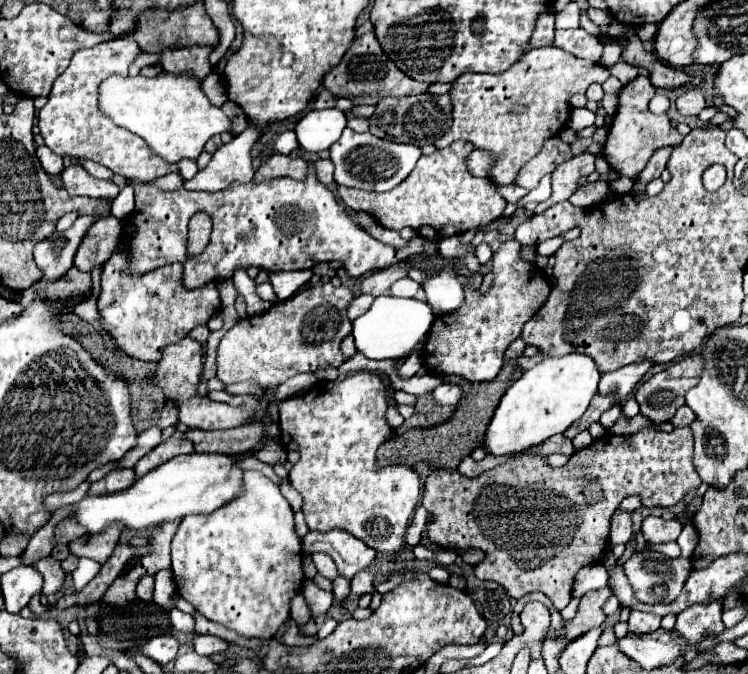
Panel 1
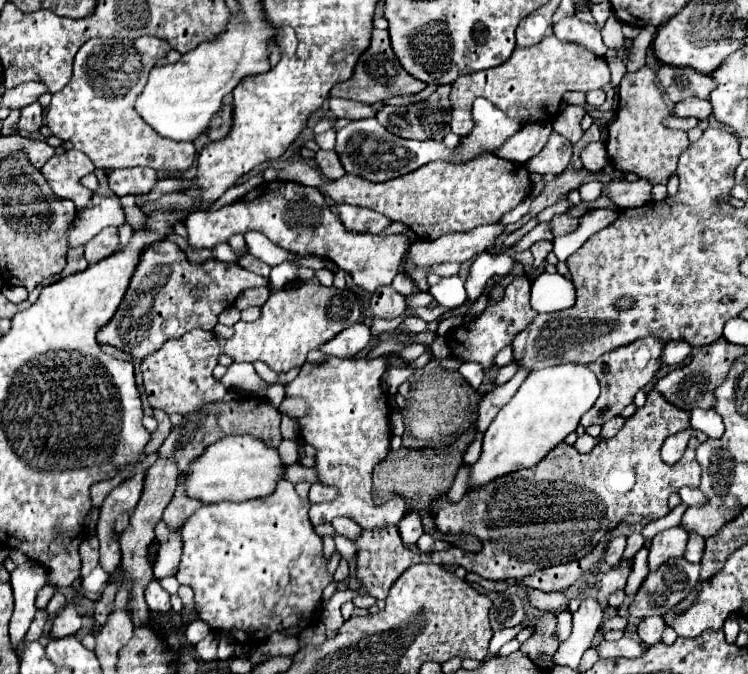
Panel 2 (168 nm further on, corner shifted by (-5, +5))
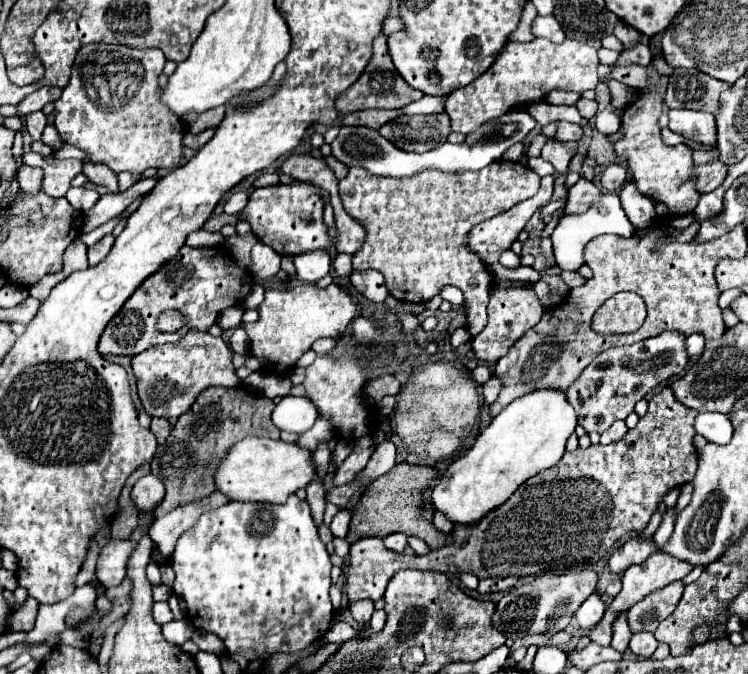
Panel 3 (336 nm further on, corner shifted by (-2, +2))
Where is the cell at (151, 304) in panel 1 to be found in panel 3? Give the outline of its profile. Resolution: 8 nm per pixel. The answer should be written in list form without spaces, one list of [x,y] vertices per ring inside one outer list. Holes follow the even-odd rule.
[[[184,245],[174,259],[164,263],[156,273],[152,273],[124,303],[124,307],[116,313],[116,317],[104,329],[98,351],[102,355],[136,355],[144,349],[150,349],[160,343],[176,343],[186,331],[198,329],[208,331],[218,315],[234,305],[242,305],[246,293],[252,289],[252,275],[240,269],[226,247],[210,247],[210,249],[192,249]],[[182,265],[182,267],[180,267]],[[168,311],[182,311],[186,317],[186,325],[176,333],[162,333],[158,329],[158,317]]]

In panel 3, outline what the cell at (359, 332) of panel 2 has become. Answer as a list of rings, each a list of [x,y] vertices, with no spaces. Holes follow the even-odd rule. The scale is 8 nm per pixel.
[[[318,339],[318,341],[312,345],[312,349],[314,349],[318,355],[328,355],[328,353],[336,347],[336,343],[338,343],[338,339]]]

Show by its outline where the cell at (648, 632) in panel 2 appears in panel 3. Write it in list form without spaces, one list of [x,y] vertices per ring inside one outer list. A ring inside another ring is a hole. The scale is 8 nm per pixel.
[[[650,631],[634,633],[630,639],[630,651],[640,657],[652,657],[656,647],[658,647],[658,641],[656,641],[654,633],[650,633]]]

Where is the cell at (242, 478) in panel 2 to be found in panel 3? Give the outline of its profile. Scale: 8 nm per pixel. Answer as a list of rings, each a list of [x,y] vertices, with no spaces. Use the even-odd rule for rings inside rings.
[[[244,437],[234,443],[218,463],[214,471],[214,485],[230,501],[284,503],[290,493],[306,487],[316,477],[316,469],[310,457],[312,453],[298,447],[296,443],[284,443],[264,437]]]

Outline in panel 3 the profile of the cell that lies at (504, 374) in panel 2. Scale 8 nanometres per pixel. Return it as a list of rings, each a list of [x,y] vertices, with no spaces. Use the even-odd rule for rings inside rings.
[[[494,375],[494,377],[490,377],[490,379],[482,385],[482,389],[484,389],[484,401],[486,401],[488,405],[492,405],[492,403],[496,401],[500,389],[502,389],[502,383],[500,383],[500,379]]]

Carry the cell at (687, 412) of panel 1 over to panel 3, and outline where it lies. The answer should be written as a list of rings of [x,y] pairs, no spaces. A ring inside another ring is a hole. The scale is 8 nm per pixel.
[[[698,413],[694,429],[710,443],[726,445],[732,439],[732,423],[722,413]]]

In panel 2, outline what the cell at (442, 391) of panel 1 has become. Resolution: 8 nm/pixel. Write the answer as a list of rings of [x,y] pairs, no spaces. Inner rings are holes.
[[[463,362],[461,368],[459,368],[459,374],[461,374],[475,390],[481,386],[481,382],[483,382],[483,378],[485,378],[483,368],[479,368],[479,364],[475,364],[475,362]]]

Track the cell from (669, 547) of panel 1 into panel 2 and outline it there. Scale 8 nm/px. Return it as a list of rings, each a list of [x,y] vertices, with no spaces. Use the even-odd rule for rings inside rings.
[[[689,534],[684,558],[691,563],[700,563],[704,553],[705,541],[697,534]]]

